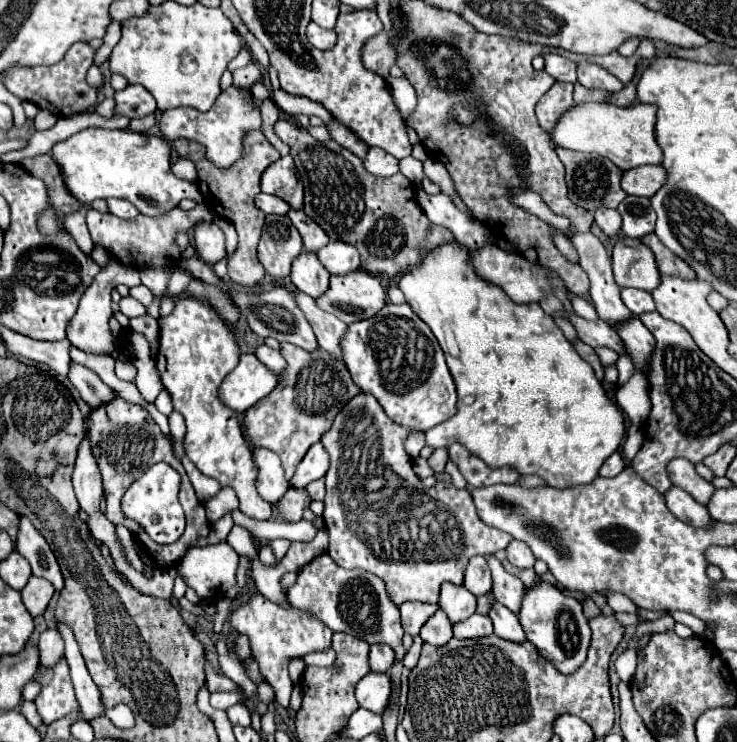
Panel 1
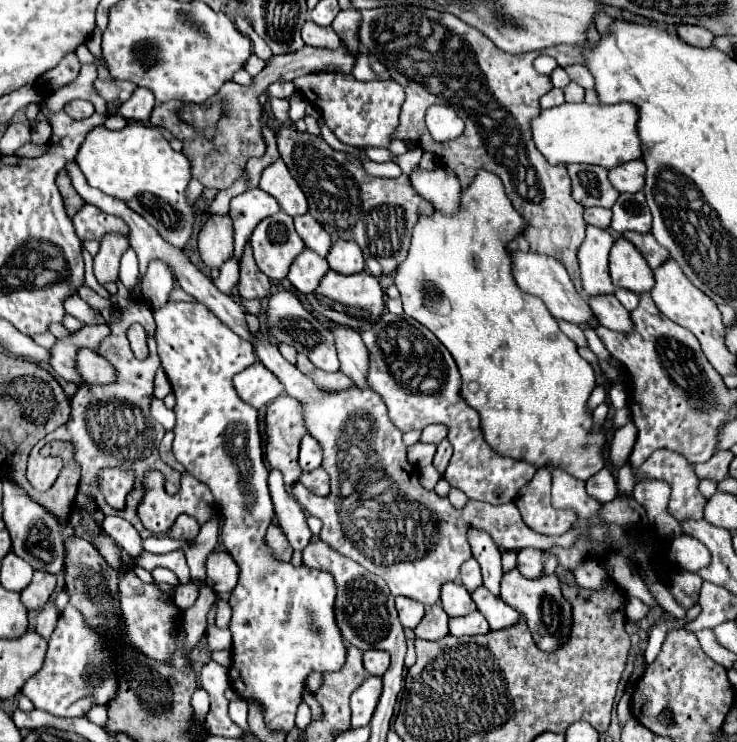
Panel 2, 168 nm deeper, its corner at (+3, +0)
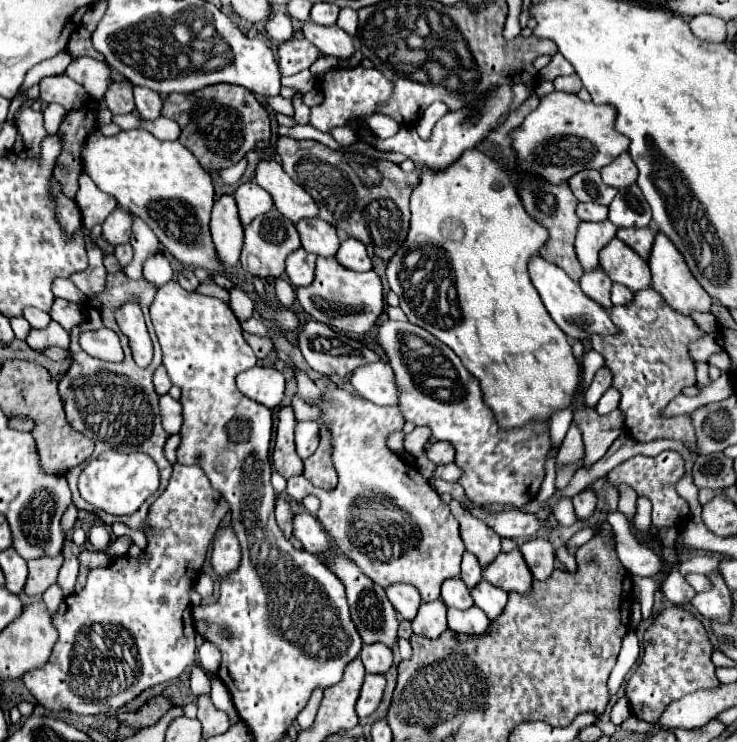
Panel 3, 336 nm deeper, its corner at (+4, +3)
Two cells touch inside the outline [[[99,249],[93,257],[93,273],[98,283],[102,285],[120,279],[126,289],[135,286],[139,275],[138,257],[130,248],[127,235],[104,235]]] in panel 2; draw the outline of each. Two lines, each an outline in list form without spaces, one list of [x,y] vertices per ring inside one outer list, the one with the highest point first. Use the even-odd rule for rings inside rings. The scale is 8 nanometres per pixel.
[[[107,234],[100,241],[99,251],[93,257],[93,273],[99,284],[116,282],[122,254],[130,248],[127,235]]]
[[[129,248],[122,254],[121,263],[119,265],[119,279],[122,281],[126,289],[131,289],[137,283],[139,275],[139,264],[136,252]]]

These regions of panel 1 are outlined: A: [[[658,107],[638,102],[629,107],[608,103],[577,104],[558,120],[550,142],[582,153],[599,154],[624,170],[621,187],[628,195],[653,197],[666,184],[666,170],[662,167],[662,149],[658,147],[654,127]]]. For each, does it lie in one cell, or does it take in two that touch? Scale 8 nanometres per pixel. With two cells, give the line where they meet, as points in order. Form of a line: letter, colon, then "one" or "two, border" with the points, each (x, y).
A: two, border (661, 165), (642, 164), (624, 170)

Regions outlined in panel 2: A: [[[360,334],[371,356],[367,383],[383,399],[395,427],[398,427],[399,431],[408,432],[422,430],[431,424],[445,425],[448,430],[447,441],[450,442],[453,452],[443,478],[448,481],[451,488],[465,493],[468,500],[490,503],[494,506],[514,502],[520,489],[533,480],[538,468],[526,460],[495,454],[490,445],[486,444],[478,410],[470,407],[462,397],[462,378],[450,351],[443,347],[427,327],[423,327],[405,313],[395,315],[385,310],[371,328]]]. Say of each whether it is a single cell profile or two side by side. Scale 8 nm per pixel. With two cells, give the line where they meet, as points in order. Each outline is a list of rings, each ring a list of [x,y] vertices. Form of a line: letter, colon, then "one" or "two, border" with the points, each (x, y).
A: one

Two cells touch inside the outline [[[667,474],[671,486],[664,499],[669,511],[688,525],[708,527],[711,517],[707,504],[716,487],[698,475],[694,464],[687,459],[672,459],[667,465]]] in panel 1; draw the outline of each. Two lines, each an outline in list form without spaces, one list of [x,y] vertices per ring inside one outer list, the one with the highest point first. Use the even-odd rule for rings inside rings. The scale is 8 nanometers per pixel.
[[[672,459],[667,465],[667,474],[671,484],[678,485],[681,490],[687,491],[701,505],[707,506],[715,492],[716,487],[698,475],[694,464],[687,459]]]
[[[671,484],[668,492],[664,494],[664,499],[667,508],[677,519],[693,525],[693,527],[708,527],[711,517],[707,506],[695,501],[687,491],[681,490],[678,485]]]

